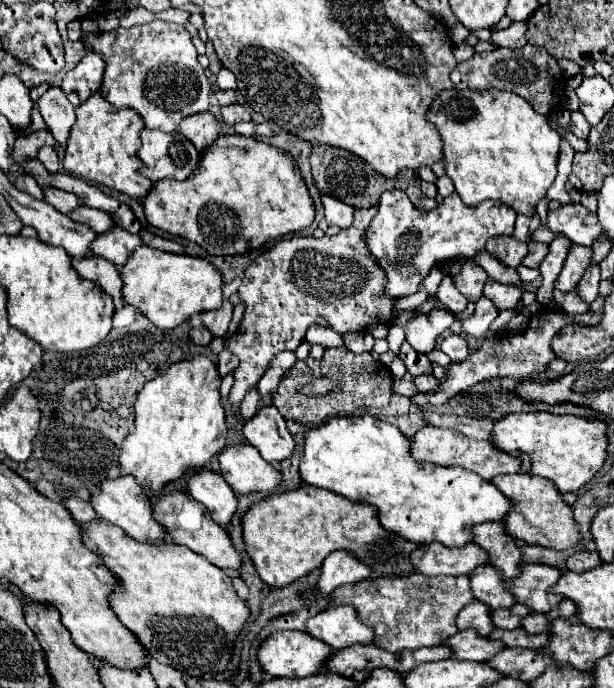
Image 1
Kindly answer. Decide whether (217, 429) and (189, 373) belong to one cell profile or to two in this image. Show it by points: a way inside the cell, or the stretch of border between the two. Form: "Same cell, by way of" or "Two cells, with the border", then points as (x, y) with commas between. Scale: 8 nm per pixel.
Same cell, by way of (208, 429), (189, 386)

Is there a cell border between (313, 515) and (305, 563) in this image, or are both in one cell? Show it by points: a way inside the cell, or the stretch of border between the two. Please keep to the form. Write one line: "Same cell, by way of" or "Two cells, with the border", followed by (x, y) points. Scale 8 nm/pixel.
Same cell, by way of (317, 540)

